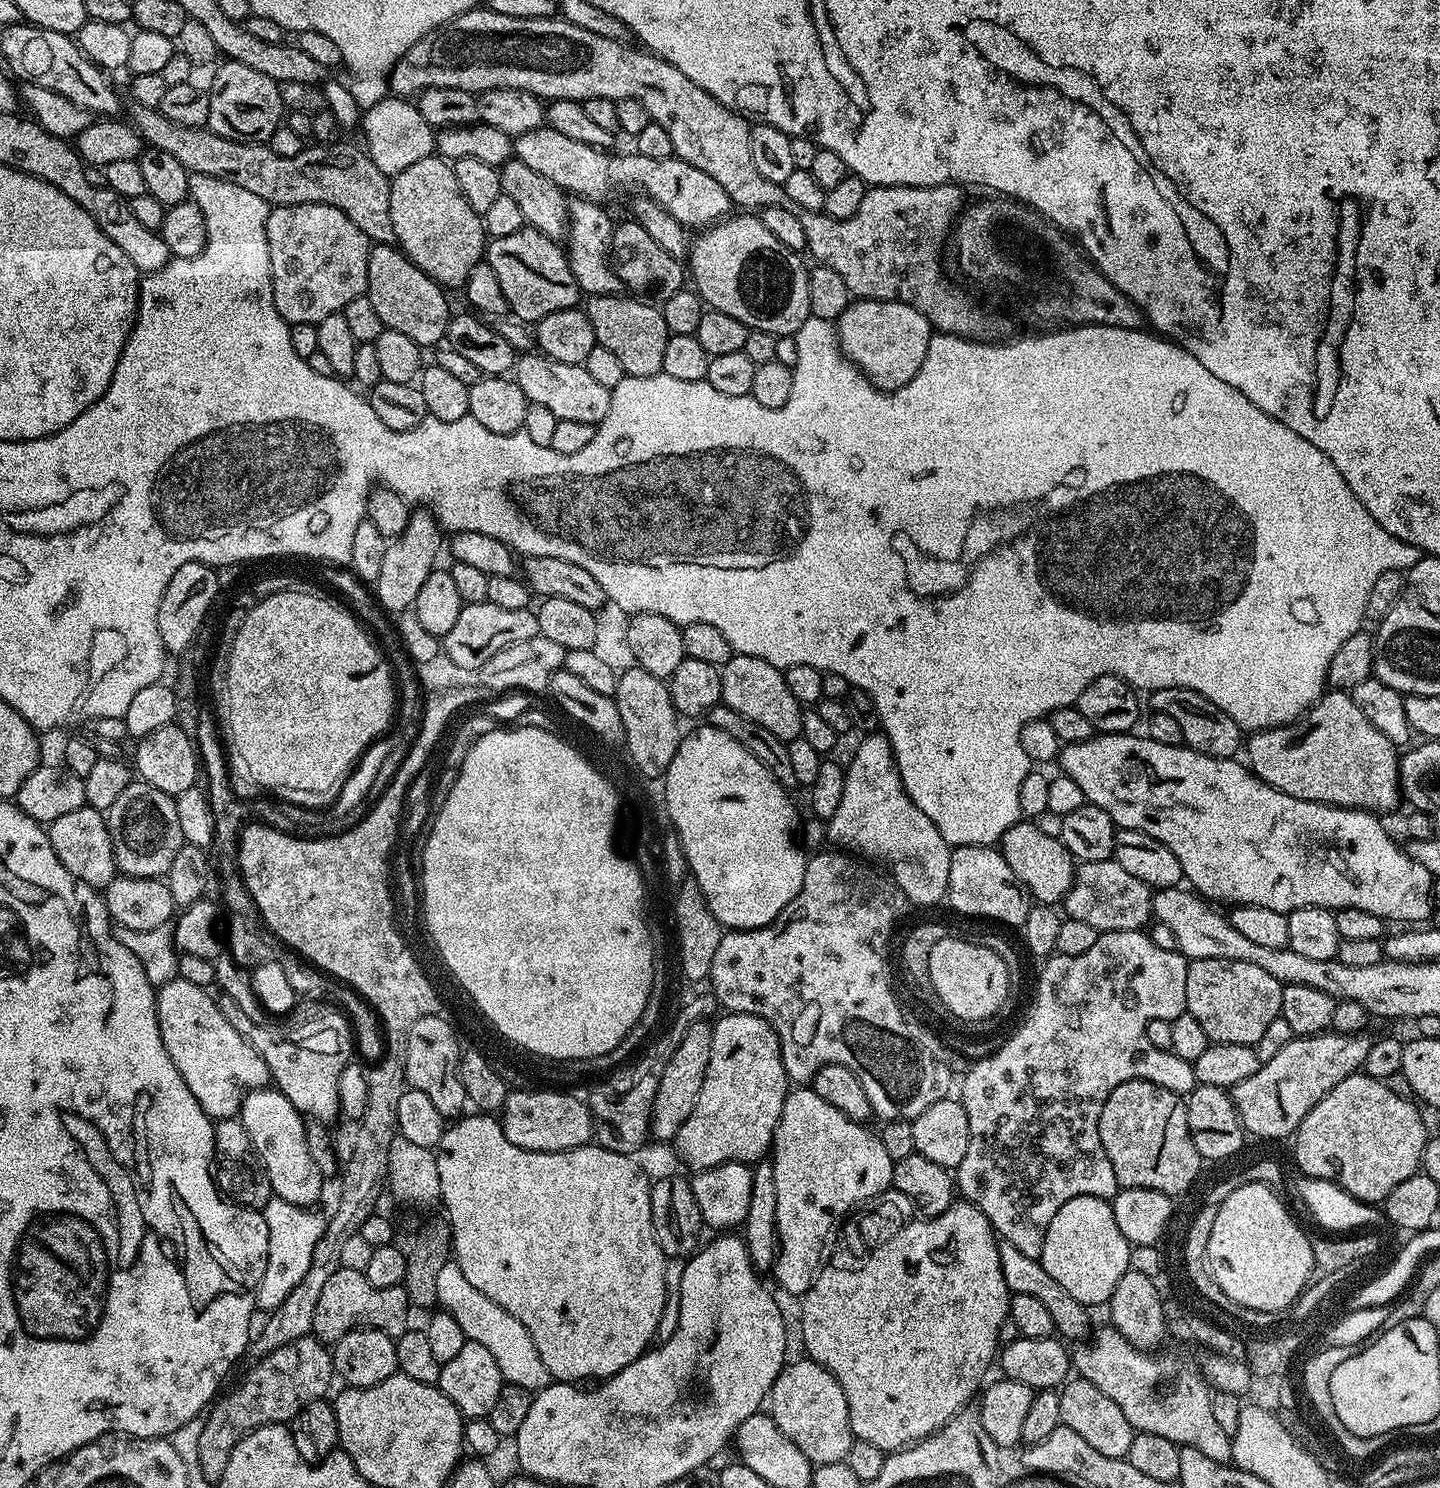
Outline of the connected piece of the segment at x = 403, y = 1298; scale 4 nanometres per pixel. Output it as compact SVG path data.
M341 1266L334 1274L330 1274L326 1286L322 1286L318 1306L314 1306L311 1335L325 1346L335 1346L343 1336L356 1328L377 1328L382 1330L382 1334L395 1338L408 1331L410 1327L408 1312L410 1313L410 1305L403 1287L373 1286L359 1267Z

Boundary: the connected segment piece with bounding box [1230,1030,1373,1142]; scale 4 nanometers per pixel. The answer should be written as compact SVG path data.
M1329 1030L1319 1032L1316 1036L1294 1038L1286 1046L1282 1046L1282 1050L1274 1054L1274 1058L1261 1063L1258 1074L1250 1074L1246 1082L1238 1082L1230 1089L1234 1106L1244 1123L1245 1133L1263 1133L1272 1142L1278 1142L1283 1136L1291 1137L1302 1118L1306 1118L1306 1114L1310 1114L1310 1110L1314 1110L1314 1106L1318 1106L1318 1102L1322 1102L1322 1098L1326 1098L1326 1094L1330 1094L1330 1090L1334 1090L1334 1086L1338 1086L1342 1078L1355 1076L1363 1069L1372 1041L1373 1037L1368 1034Z

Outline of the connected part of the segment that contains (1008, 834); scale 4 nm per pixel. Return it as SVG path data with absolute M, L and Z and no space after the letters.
M1017 822L1010 826L998 841L998 851L1006 858L1006 866L1010 866L1033 901L1056 906L1071 890L1077 865L1059 837L1042 834L1034 822Z

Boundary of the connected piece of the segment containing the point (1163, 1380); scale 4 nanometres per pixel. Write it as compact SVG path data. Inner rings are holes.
M1114 1327L1098 1328L1087 1342L1077 1343L1071 1353L1075 1375L1094 1382L1122 1409L1126 1422L1137 1433L1162 1435L1180 1448L1202 1450L1214 1462L1232 1464L1232 1438L1214 1418L1212 1392L1201 1369L1176 1352L1135 1348Z

